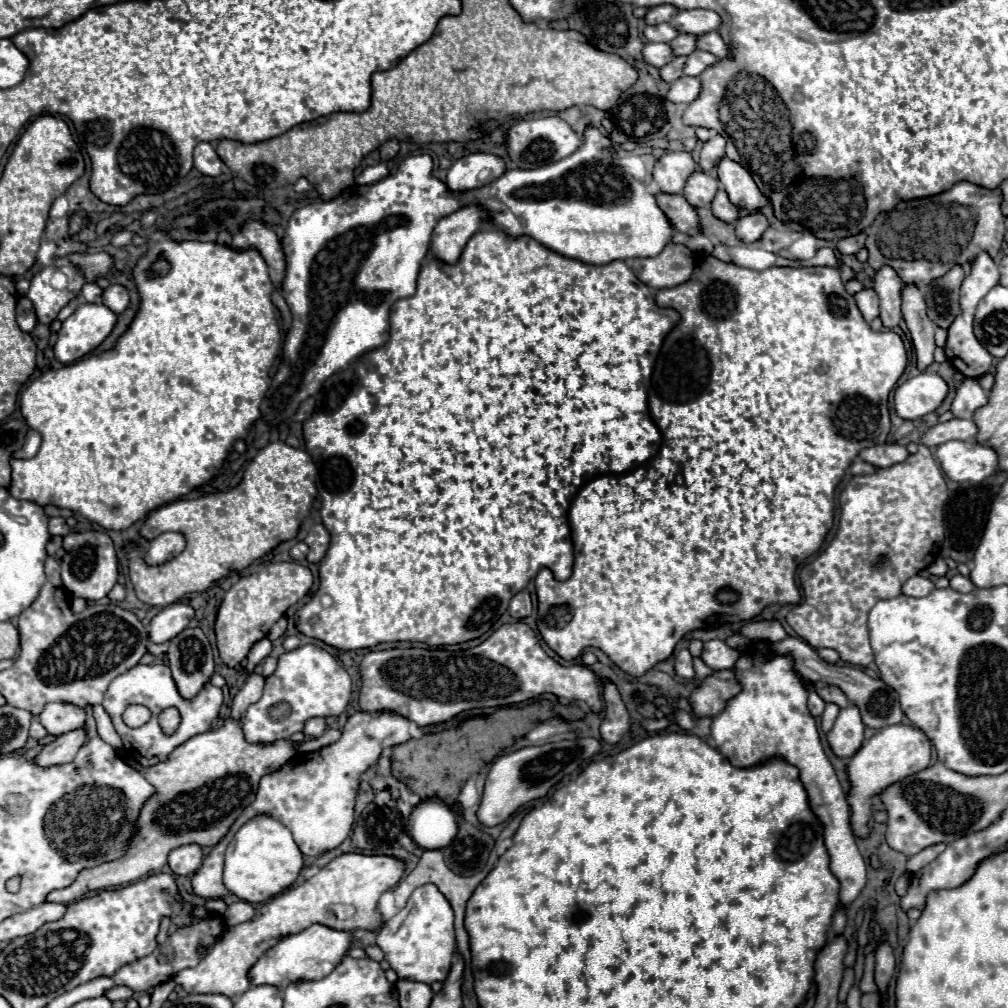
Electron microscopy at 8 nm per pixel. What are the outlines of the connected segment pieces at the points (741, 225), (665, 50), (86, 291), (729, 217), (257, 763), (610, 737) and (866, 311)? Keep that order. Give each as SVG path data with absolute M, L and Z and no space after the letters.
M752 212L736 222L736 236L740 236L742 242L756 242L766 228L768 228L766 216L760 212Z
M648 42L644 46L644 58L656 66L656 68L662 68L666 64L670 64L676 56L672 52L672 48L668 44L654 44L654 42Z
M84 284L84 288L82 288L82 296L84 296L86 302L102 304L102 288L96 286L96 284Z
M722 188L718 190L716 200L712 200L712 214L716 218L720 218L722 222L728 222L728 224L734 224L740 218L740 210L728 200L728 196Z
M267 637L256 642L251 648L245 667L248 680L236 694L232 714L222 728L190 738L180 748L176 748L170 760L164 764L156 764L150 768L132 764L136 770L142 772L142 776L150 776L150 784L156 786L156 796L152 796L152 800L148 800L148 804L144 804L140 812L140 820L136 822L140 824L140 840L132 844L128 856L80 872L80 876L70 886L52 890L46 896L46 902L70 904L94 890L132 884L150 872L162 870L168 862L170 850L178 846L192 842L200 846L216 846L220 842L220 838L228 832L246 802L254 800L254 792L258 788L260 778L284 766L298 752L294 742L290 740L278 740L276 744L250 744L246 742L242 732L244 712L250 704L260 700L264 688L264 676L254 673L254 668L269 656L271 651L272 642Z
M610 682L604 684L604 704L606 704L606 710L604 710L606 716L600 726L600 734L602 734L604 742L616 744L616 742L620 742L622 736L626 736L630 732L632 720L630 720L630 714L626 710L616 686Z
M864 288L858 294L854 294L854 298L858 302L858 308L860 308L864 320L872 322L878 316L878 310L880 310L880 298L878 298L878 294L872 288Z

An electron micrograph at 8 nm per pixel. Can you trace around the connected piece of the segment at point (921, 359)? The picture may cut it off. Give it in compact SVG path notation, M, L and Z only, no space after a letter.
M916 286L902 288L902 314L912 336L912 344L916 348L918 370L924 372L934 362L936 324L932 324L932 320L926 316L926 302Z

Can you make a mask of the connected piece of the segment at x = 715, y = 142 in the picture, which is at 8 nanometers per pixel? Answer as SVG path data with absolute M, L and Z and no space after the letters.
M714 136L708 142L704 142L700 152L700 162L698 162L704 172L714 168L724 158L724 146L726 146L726 140L722 136Z

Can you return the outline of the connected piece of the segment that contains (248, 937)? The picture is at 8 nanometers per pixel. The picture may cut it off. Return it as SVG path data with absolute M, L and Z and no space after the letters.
M342 854L320 868L320 872L310 880L288 888L286 892L260 906L252 920L228 926L228 930L216 940L200 964L178 972L174 976L174 982L180 984L186 992L224 994L232 998L250 988L250 982L246 978L248 968L284 936L298 934L316 922L324 922L324 926L344 932L380 930L384 926L384 918L376 912L378 898L400 882L404 870L406 862L394 856Z

